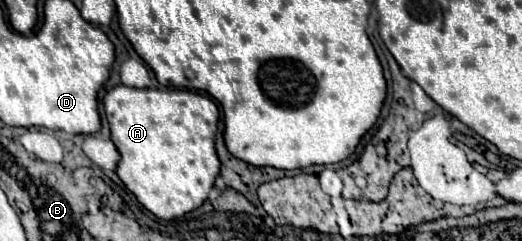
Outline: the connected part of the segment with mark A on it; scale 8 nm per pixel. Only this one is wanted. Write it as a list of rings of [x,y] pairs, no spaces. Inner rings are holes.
[[[117,85],[103,97],[111,127],[111,141],[121,153],[117,175],[137,201],[157,219],[171,221],[197,209],[209,195],[219,175],[215,131],[217,105],[187,89],[138,89]]]

